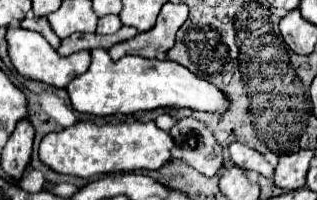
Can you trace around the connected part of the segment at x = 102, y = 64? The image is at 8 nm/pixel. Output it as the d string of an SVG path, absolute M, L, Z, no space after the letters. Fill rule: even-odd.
M93 49L91 55L93 61L89 69L67 85L71 105L81 113L105 117L115 113L131 115L157 107L189 107L195 111L221 115L227 109L229 99L225 93L221 93L221 89L215 89L215 85L209 85L209 81L195 77L195 73L175 61L159 61L139 55L127 55L121 61L111 61L107 49Z

